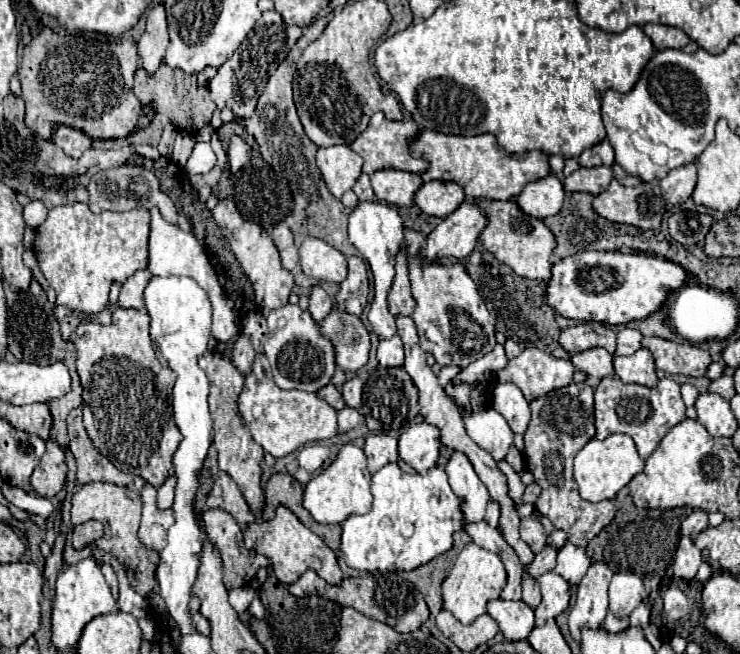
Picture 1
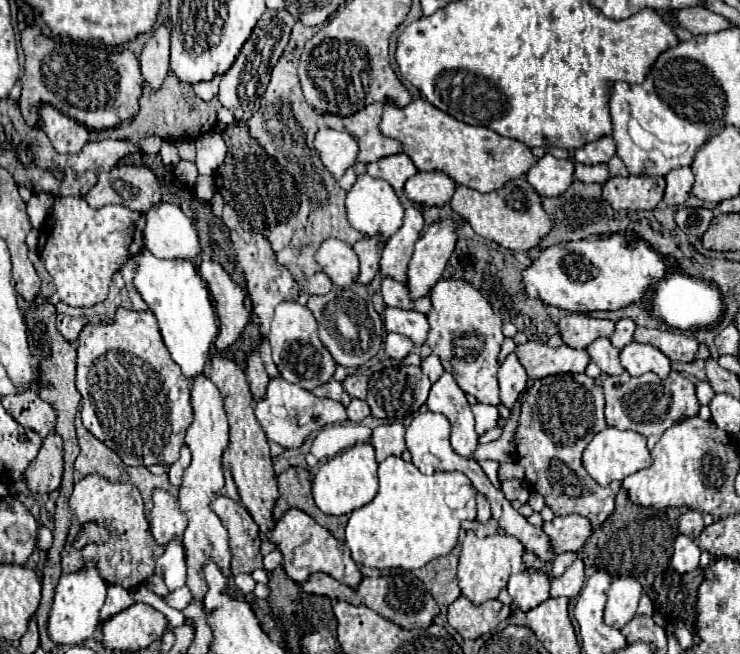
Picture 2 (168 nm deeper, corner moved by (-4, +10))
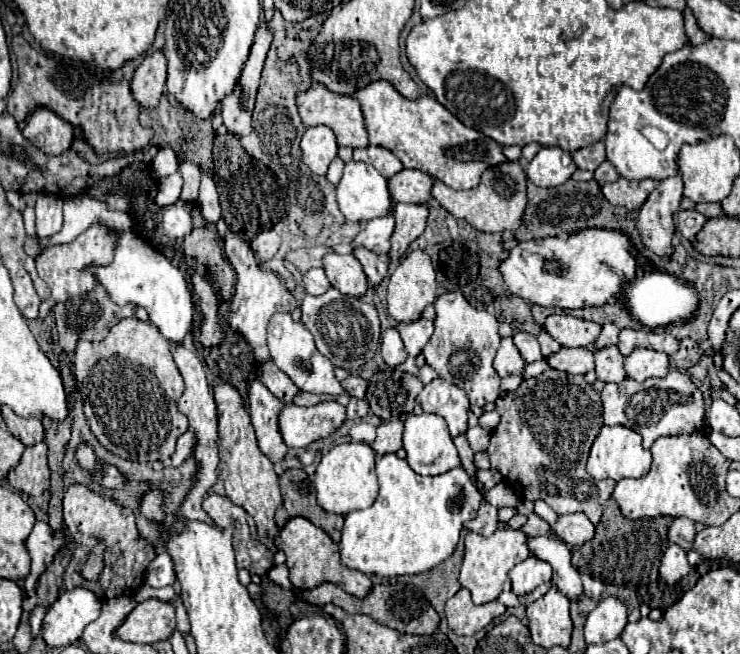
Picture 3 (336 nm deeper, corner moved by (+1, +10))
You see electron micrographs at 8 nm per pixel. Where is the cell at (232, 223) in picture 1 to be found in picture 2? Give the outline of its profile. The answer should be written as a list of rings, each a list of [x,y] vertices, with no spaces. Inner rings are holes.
[[[224,205],[224,213],[222,213],[222,221],[224,225],[230,229],[230,241],[234,245],[234,251],[236,251],[236,259],[246,275],[246,289],[248,289],[248,295],[254,303],[254,313],[258,317],[258,323],[260,323],[260,333],[262,335],[268,335],[270,331],[270,321],[274,317],[274,309],[276,305],[280,305],[282,301],[292,301],[292,299],[298,299],[298,287],[296,287],[296,281],[292,277],[292,273],[280,265],[276,261],[276,255],[274,255],[274,249],[270,245],[270,241],[258,233],[258,231],[250,231],[250,229],[244,229],[238,221],[238,215],[236,211],[230,207],[230,205]]]

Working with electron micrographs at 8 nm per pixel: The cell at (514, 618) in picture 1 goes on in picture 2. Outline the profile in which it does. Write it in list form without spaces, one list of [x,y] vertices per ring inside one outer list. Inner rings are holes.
[[[522,571],[518,575],[512,575],[508,581],[508,593],[512,597],[512,603],[524,613],[544,603],[550,597],[548,591],[550,583],[546,571],[536,571],[536,573]]]

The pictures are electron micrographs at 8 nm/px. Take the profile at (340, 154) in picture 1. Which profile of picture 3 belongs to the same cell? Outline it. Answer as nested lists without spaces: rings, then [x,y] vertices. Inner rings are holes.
[[[309,127],[301,137],[301,159],[317,175],[325,175],[329,163],[337,157],[335,133],[325,127]]]

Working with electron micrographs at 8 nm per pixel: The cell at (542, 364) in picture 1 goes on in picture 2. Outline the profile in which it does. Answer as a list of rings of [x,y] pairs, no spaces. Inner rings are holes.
[[[528,341],[518,345],[516,357],[532,381],[558,373],[584,373],[590,361],[584,349],[572,349],[568,345],[552,349],[542,341]]]

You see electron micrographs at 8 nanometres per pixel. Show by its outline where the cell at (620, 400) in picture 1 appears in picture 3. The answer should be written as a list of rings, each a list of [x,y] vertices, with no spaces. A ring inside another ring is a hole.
[[[671,369],[663,379],[647,379],[637,383],[635,379],[623,379],[621,383],[607,383],[601,391],[605,425],[625,425],[643,437],[643,447],[651,449],[655,439],[663,435],[695,433],[703,429],[705,399],[701,389],[689,375]]]

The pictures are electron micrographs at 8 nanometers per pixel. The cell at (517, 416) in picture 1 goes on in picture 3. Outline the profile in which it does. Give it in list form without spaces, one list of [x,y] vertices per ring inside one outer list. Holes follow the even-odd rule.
[[[511,337],[501,339],[501,347],[497,351],[497,357],[495,357],[493,367],[499,373],[499,377],[509,377],[509,375],[515,375],[515,373],[521,373],[523,371],[525,361],[521,359],[521,353],[513,345],[513,339]]]

